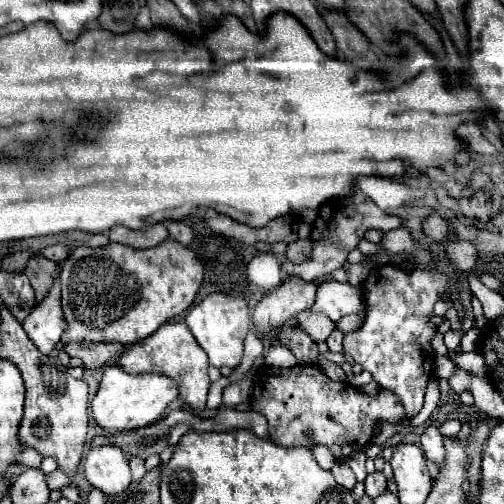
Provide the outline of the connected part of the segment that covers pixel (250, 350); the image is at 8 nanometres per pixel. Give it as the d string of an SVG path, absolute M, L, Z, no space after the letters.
M248 332L246 340L244 340L244 358L242 358L240 366L238 366L236 370L232 370L230 380L232 380L232 382L240 380L240 378L244 376L244 372L252 366L252 362L262 356L262 352L264 352L264 342L262 342L262 338L260 338L256 332Z

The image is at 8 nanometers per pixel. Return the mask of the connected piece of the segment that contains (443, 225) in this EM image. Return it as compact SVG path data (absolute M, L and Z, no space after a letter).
M432 212L426 222L424 222L424 232L436 240L436 242L444 242L446 238L450 238L450 226L448 222L438 214L438 212Z

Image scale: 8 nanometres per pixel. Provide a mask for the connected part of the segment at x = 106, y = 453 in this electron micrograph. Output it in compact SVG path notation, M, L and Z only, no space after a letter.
M94 446L88 450L82 464L86 480L104 494L120 494L132 482L128 460L120 448Z

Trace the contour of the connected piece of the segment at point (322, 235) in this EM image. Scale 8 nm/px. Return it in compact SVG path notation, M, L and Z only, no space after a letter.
M356 190L350 196L342 196L342 198L334 198L328 200L320 210L318 210L318 220L312 226L312 256L308 262L296 266L292 262L284 262L282 270L290 276L298 276L302 280L320 280L324 276L330 276L334 270L342 268L346 262L346 256L358 246L358 242L364 238L366 230L394 230L400 228L400 218L398 216L390 216L386 212L382 212L368 196L364 196L360 190Z

